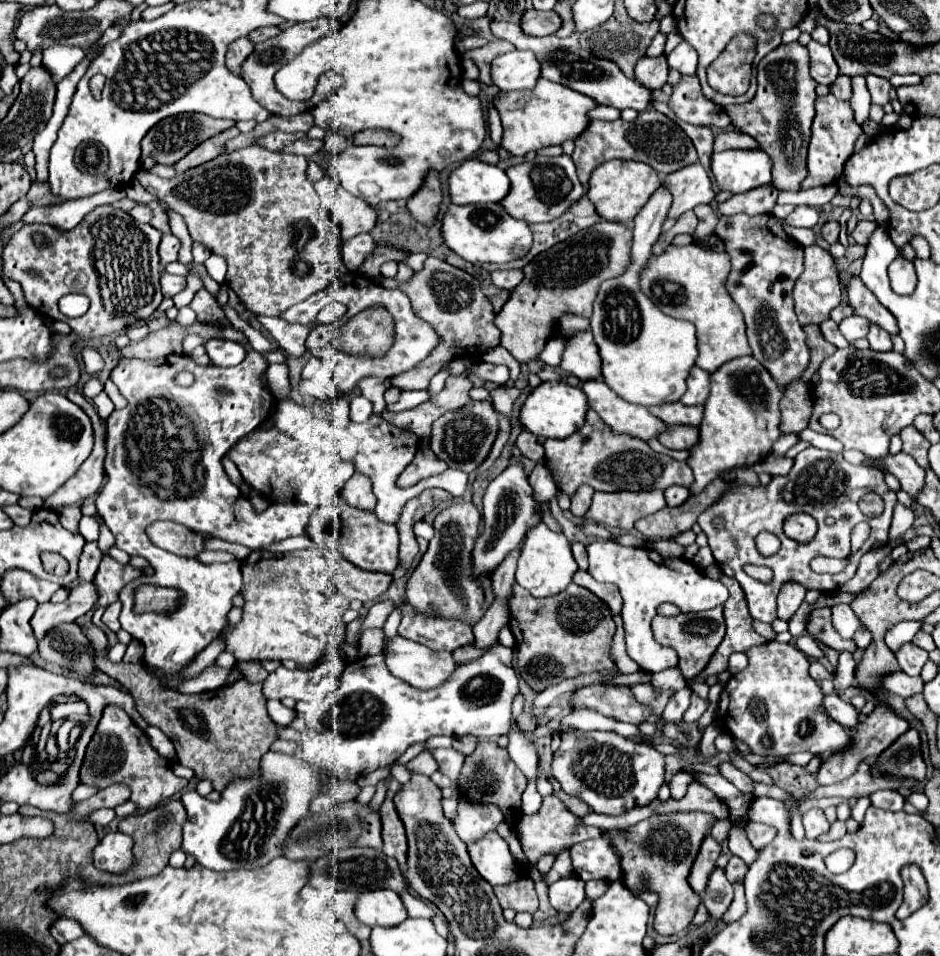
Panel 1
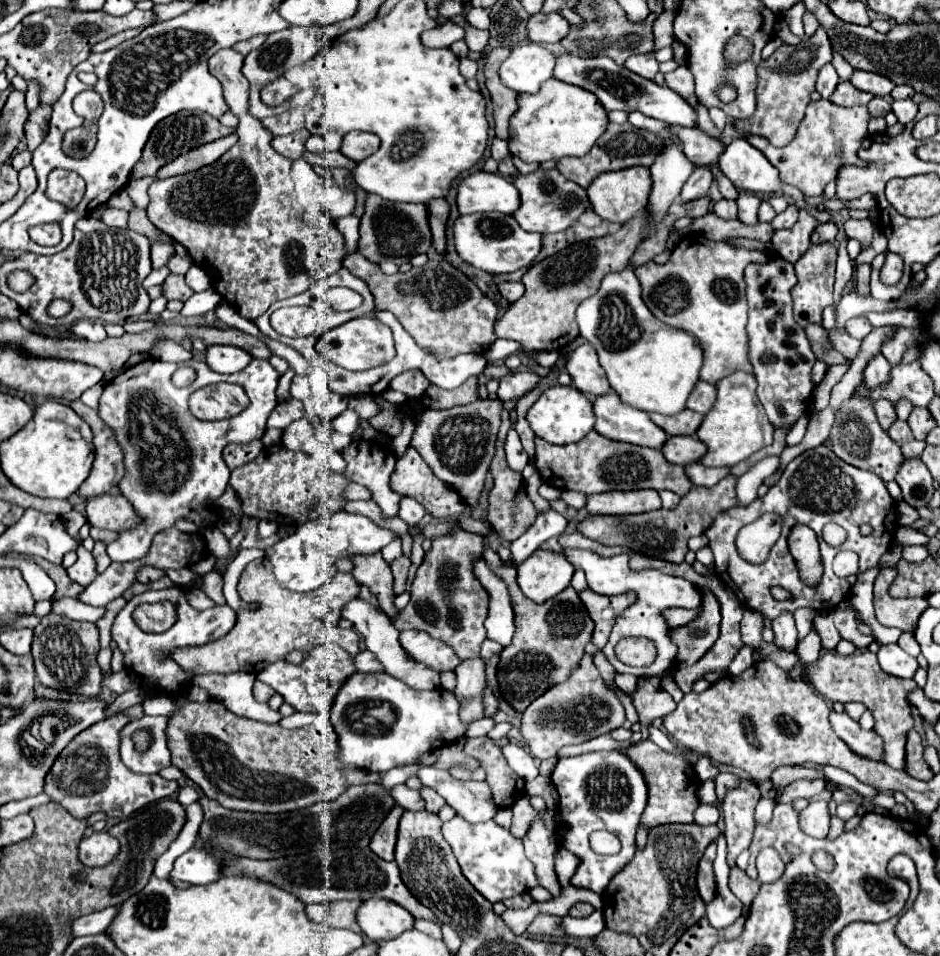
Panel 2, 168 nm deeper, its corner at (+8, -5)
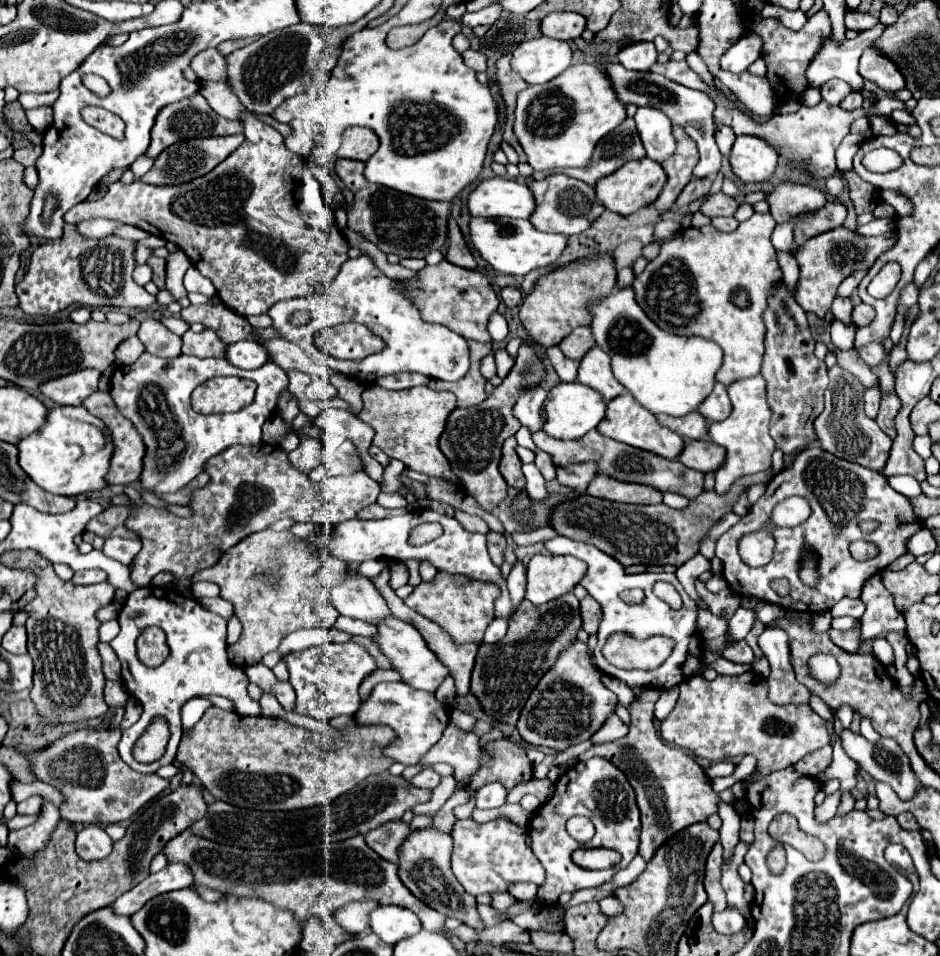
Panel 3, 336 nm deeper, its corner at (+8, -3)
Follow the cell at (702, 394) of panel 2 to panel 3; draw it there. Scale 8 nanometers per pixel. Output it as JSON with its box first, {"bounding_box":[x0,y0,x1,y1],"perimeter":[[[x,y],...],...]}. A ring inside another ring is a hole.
{"bounding_box":[699,383,731,421],"perimeter":[[[717,383],[713,393],[699,405],[699,413],[709,421],[721,421],[725,415],[731,413],[731,401],[727,395],[727,387],[723,383]]]}

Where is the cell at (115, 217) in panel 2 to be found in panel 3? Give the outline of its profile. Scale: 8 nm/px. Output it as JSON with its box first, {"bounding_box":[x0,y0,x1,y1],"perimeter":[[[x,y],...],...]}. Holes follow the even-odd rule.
{"bounding_box":[77,219,121,239],"perimeter":[[[91,219],[91,221],[83,221],[81,225],[77,225],[77,231],[81,237],[85,239],[101,239],[113,233],[113,229],[121,227],[121,223],[109,221],[109,219]]]}

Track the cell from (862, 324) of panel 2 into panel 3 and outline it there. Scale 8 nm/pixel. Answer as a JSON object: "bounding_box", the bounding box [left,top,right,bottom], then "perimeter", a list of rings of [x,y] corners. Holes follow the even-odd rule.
{"bounding_box":[853,303,875,327],"perimeter":[[[859,303],[853,311],[853,319],[857,323],[857,327],[865,327],[869,325],[873,319],[875,319],[875,309],[871,305],[865,305],[865,303]]]}

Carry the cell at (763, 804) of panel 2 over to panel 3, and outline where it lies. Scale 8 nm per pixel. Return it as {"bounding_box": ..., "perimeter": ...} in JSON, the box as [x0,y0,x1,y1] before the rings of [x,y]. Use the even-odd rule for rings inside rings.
{"bounding_box":[713,909,745,935],"perimeter":[[[725,909],[725,911],[713,915],[713,927],[721,935],[735,935],[735,933],[743,931],[745,919],[735,909]]]}

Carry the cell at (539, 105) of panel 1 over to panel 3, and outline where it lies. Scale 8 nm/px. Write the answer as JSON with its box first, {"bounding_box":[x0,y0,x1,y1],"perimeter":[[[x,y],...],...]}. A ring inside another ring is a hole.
{"bounding_box":[515,63,627,171],"perimeter":[[[575,63],[545,85],[529,85],[517,97],[515,135],[535,171],[587,167],[603,135],[621,125],[627,107],[617,99],[605,69],[595,63]]]}

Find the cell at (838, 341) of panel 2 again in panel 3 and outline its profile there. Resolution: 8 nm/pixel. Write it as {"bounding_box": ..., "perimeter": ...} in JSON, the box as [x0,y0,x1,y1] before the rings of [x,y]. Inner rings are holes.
{"bounding_box":[857,343,887,367],"perimeter":[[[871,343],[871,345],[863,347],[863,349],[859,349],[857,353],[861,355],[861,359],[865,359],[865,363],[869,367],[877,367],[887,359],[887,349],[881,343]]]}

